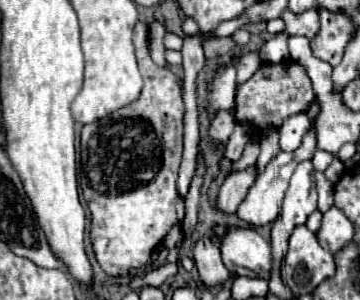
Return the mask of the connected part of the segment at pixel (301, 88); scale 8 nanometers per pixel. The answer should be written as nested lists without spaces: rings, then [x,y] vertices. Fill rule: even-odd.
[[[288,60],[280,64],[262,64],[256,70],[256,74],[248,82],[244,82],[238,90],[236,120],[242,124],[244,122],[252,124],[258,132],[266,128],[278,128],[284,118],[298,114],[298,112],[306,112],[308,104],[312,104],[314,98],[316,96],[312,90],[312,82],[306,70],[298,62]]]

